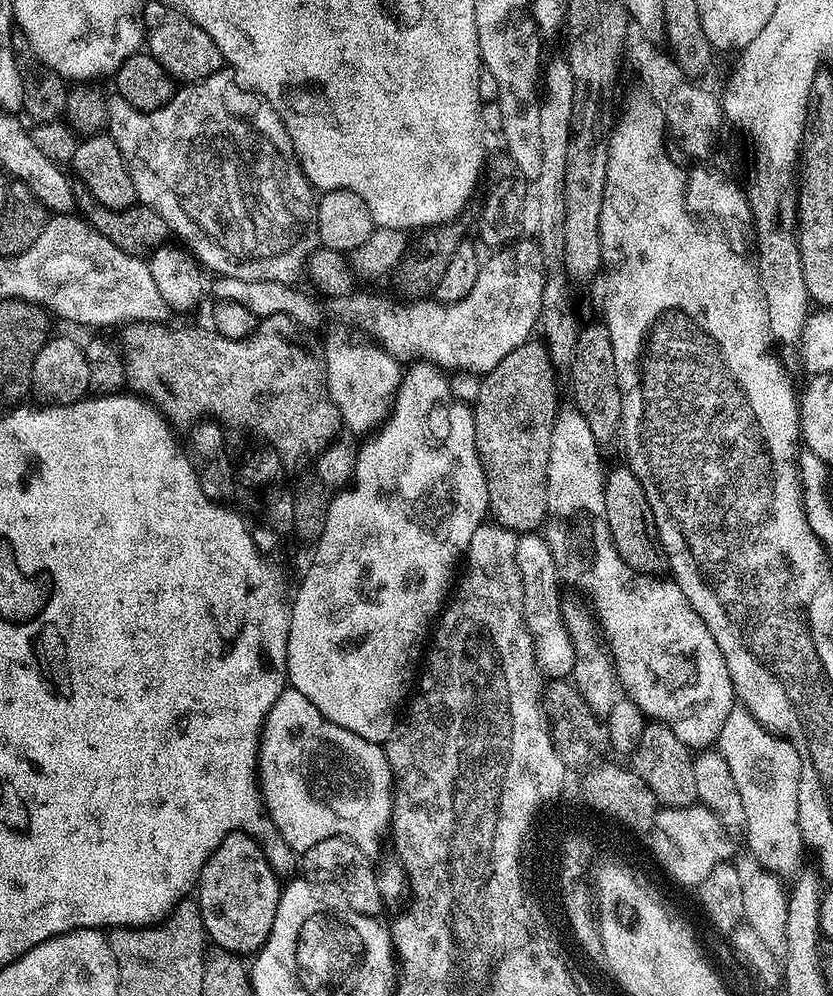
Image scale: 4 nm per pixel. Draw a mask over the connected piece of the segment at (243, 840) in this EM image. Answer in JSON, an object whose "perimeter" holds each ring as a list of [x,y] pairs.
{"perimeter":[[[232,832],[222,838],[219,846],[210,854],[206,866],[202,866],[198,881],[198,903],[202,910],[202,922],[207,939],[212,940],[217,949],[225,952],[236,952],[247,957],[263,948],[268,935],[272,933],[274,918],[278,914],[278,902],[282,891],[281,877],[277,876],[260,844],[244,832]]]}

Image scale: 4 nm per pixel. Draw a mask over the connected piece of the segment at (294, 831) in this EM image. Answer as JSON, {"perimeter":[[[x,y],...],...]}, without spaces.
{"perimeter":[[[291,686],[285,687],[278,698],[278,702],[274,702],[274,706],[270,706],[268,717],[264,719],[264,726],[260,729],[258,783],[260,785],[260,794],[264,797],[265,813],[274,822],[274,826],[278,826],[282,838],[286,838],[286,842],[290,842],[292,851],[296,854],[302,854],[306,850],[310,850],[310,846],[318,846],[318,842],[322,842],[322,838],[334,838],[335,836],[344,836],[347,840],[353,840],[362,851],[375,854],[380,848],[380,839],[383,836],[385,839],[392,823],[392,771],[388,766],[388,759],[383,747],[378,744],[371,744],[366,738],[362,738],[358,734],[330,722],[320,713],[318,706],[314,706],[310,702],[310,698],[306,698],[297,688]]]}

